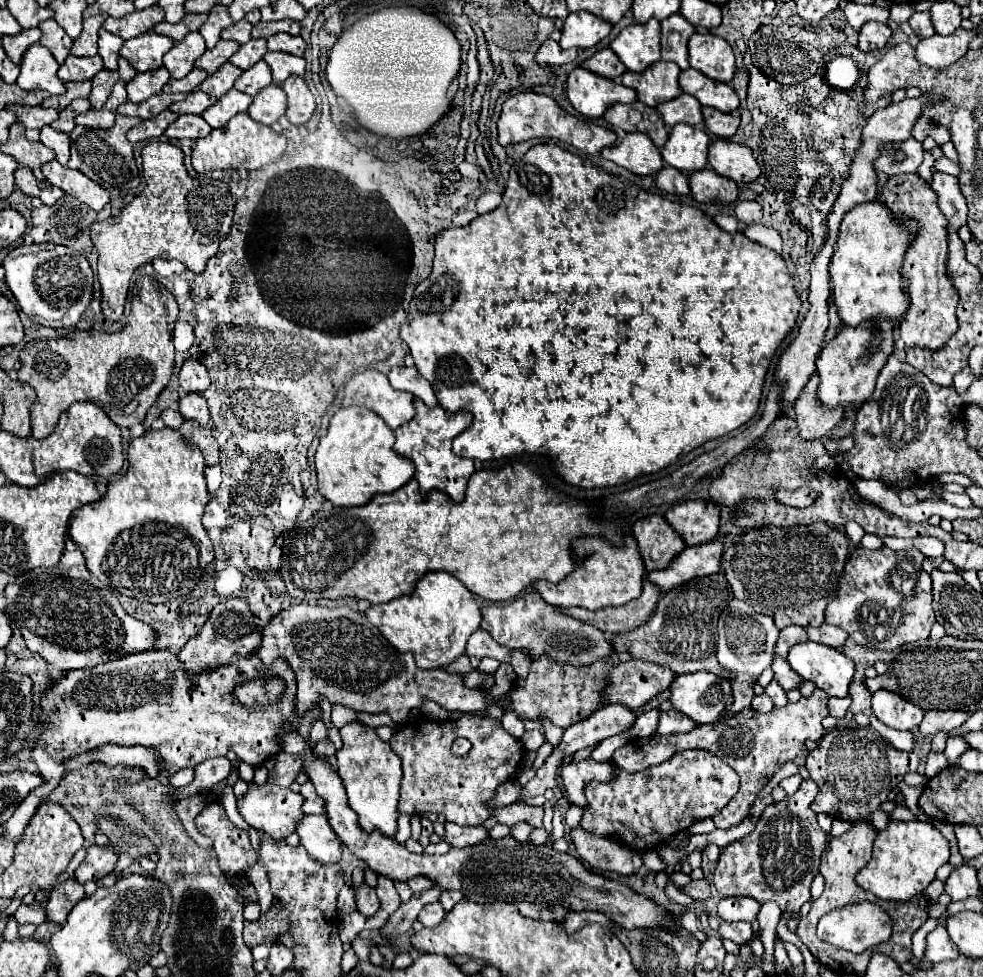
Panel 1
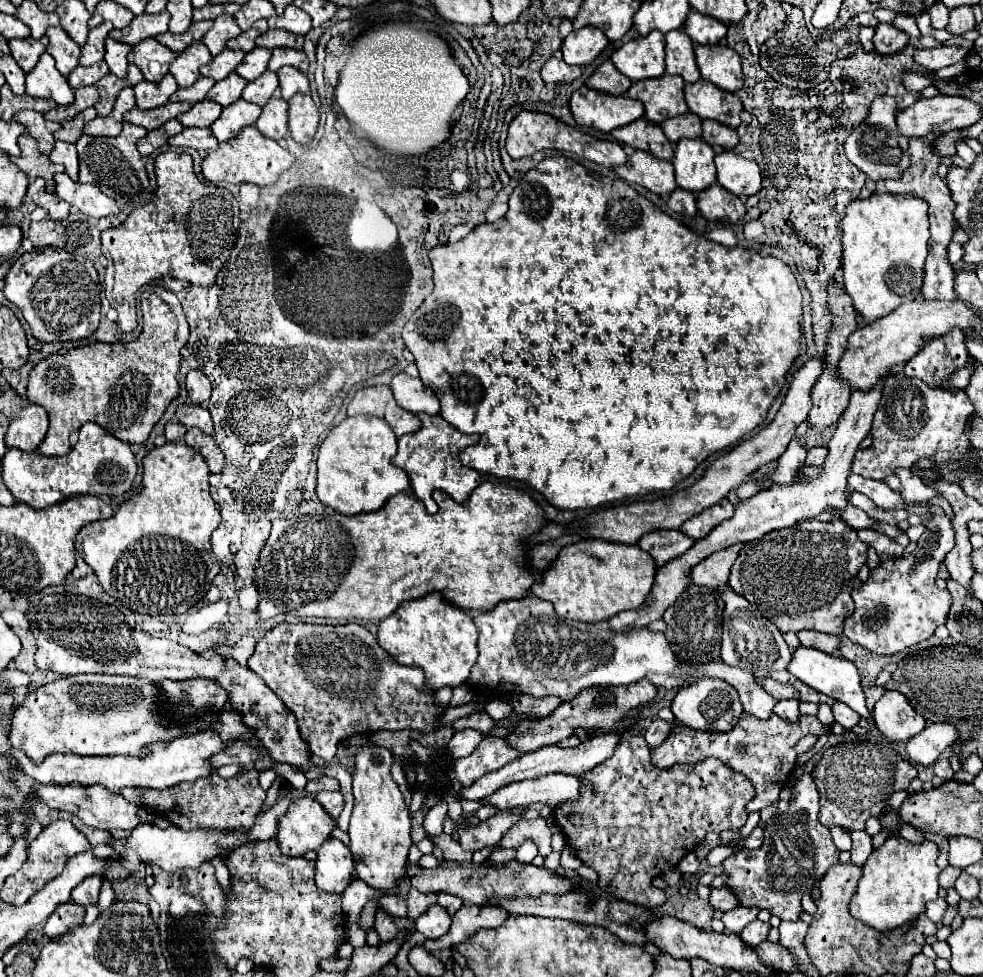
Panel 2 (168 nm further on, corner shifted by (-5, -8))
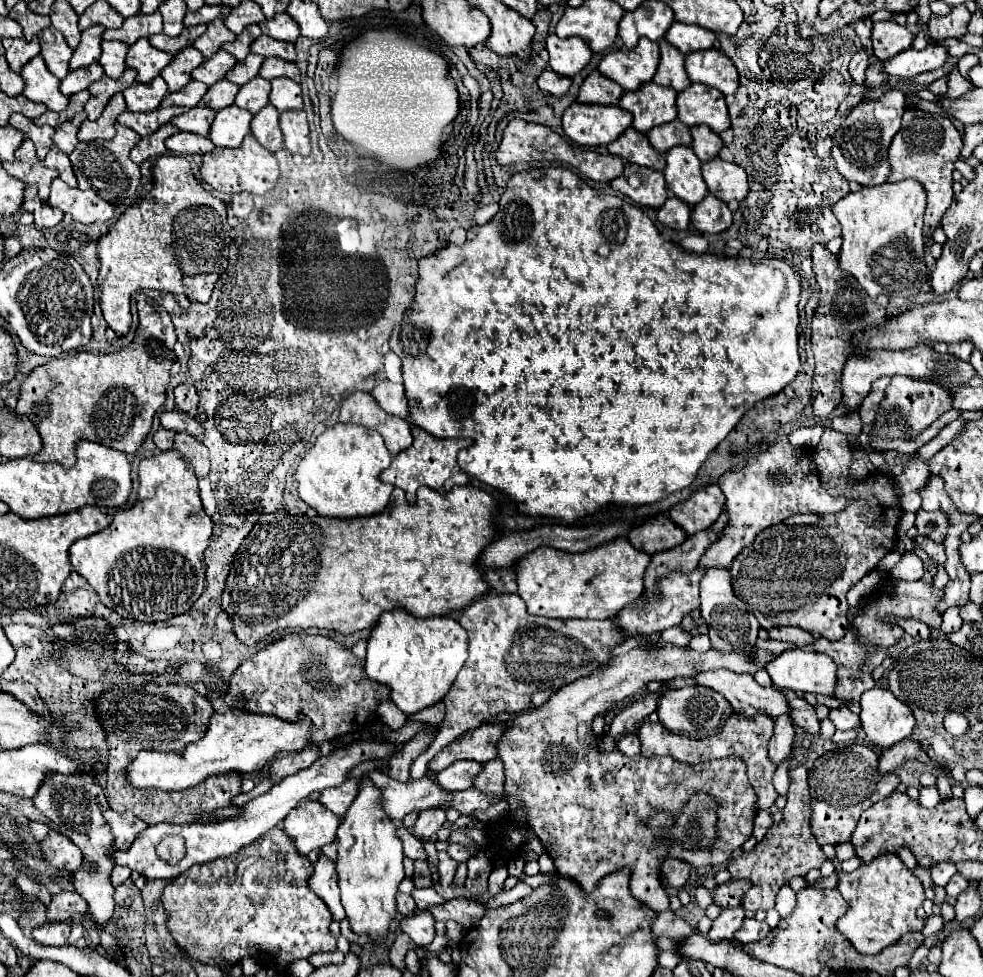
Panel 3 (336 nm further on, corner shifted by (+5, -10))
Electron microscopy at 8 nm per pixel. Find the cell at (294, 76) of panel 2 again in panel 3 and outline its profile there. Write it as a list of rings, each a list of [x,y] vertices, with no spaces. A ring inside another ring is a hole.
[[[279,77],[279,79],[273,79],[271,85],[273,85],[273,89],[271,89],[269,99],[277,107],[279,113],[289,111],[289,109],[303,109],[299,83],[295,83],[287,77]]]

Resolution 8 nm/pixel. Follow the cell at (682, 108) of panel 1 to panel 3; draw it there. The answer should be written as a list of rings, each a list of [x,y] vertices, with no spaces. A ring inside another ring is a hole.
[[[679,119],[651,129],[647,133],[647,139],[659,153],[665,153],[665,151],[669,151],[671,147],[677,147],[677,145],[685,145],[685,147],[691,145],[689,127],[683,125]]]

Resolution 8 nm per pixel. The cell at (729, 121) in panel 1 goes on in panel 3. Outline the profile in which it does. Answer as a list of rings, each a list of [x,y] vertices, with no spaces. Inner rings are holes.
[[[695,125],[691,129],[691,135],[693,135],[693,151],[697,153],[697,157],[701,161],[709,161],[713,157],[717,157],[717,153],[721,151],[723,147],[723,141],[717,133],[709,131],[709,127],[703,127],[703,125]]]

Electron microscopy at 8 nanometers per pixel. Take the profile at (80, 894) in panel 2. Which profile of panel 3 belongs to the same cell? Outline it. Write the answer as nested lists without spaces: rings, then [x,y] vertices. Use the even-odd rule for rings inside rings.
[[[61,891],[51,899],[47,905],[47,923],[61,923],[61,921],[71,921],[73,915],[85,913],[87,903],[77,895],[75,891]]]

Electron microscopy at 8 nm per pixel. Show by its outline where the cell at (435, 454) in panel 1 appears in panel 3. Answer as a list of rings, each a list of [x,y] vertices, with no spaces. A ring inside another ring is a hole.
[[[411,425],[411,433],[413,433],[413,445],[393,457],[391,465],[379,475],[383,483],[391,483],[393,487],[403,489],[409,503],[415,503],[415,491],[421,485],[427,485],[441,495],[449,493],[457,485],[467,485],[467,475],[457,465],[457,453],[469,447],[471,439],[437,439],[433,435],[427,435],[427,431],[423,431],[417,425]]]

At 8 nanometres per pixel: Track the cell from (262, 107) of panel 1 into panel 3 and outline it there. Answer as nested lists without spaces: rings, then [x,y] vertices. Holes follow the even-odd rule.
[[[273,105],[263,107],[251,121],[251,133],[271,153],[279,151],[283,147],[283,133],[279,129],[279,111]]]

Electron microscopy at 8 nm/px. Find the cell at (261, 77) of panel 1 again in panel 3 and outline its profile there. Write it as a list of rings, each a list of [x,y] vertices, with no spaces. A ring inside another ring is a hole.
[[[255,77],[239,89],[235,97],[235,105],[255,115],[269,103],[269,93],[271,93],[271,83],[267,79]]]

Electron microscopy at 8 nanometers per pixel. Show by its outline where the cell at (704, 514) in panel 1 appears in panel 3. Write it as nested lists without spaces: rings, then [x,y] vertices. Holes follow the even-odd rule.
[[[717,483],[707,487],[699,487],[689,499],[673,505],[669,509],[669,517],[685,529],[687,535],[697,531],[705,531],[711,527],[725,507],[725,495]]]

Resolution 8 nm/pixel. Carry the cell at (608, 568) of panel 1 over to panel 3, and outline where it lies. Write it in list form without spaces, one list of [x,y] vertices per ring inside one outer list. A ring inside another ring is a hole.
[[[617,537],[585,553],[539,547],[515,563],[517,595],[525,601],[529,615],[549,619],[611,619],[643,593],[643,575],[649,559],[625,537]]]

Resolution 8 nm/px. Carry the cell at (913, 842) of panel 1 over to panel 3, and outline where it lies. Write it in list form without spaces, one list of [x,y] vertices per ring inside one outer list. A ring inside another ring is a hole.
[[[883,853],[853,873],[841,873],[837,889],[849,905],[847,913],[837,921],[837,929],[863,955],[877,955],[905,933],[921,931],[925,925],[925,919],[917,919],[915,915],[915,909],[925,901],[921,881],[913,871],[905,869],[897,855]]]

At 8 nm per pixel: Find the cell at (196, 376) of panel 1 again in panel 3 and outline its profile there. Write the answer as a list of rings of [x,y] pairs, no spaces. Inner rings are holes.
[[[181,383],[173,389],[173,395],[175,395],[175,407],[179,411],[195,411],[197,409],[197,403],[199,403],[199,395],[197,395],[197,389],[193,385],[187,385],[187,383]]]

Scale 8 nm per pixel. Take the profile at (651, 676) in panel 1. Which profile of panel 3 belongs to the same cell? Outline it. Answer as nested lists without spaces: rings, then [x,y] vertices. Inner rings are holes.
[[[499,721],[495,723],[483,723],[481,727],[473,731],[465,731],[459,739],[455,739],[451,745],[443,747],[435,759],[429,761],[427,769],[431,773],[439,773],[445,767],[449,767],[453,761],[459,759],[471,759],[471,761],[489,761],[497,757],[497,741],[503,735],[503,725]]]

